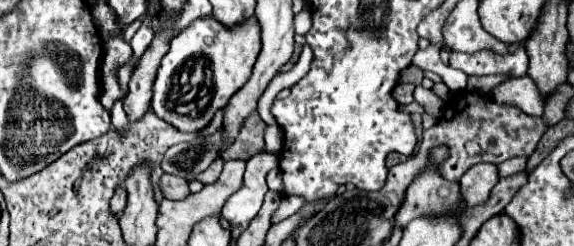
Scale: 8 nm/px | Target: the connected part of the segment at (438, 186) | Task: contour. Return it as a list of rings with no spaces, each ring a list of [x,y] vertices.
[[[435,147],[429,155],[431,165],[421,171],[409,187],[407,197],[395,215],[401,229],[415,217],[447,215],[447,211],[455,211],[455,207],[459,207],[459,183],[445,181],[435,169],[435,165],[439,165],[443,159],[447,159],[447,147]]]

